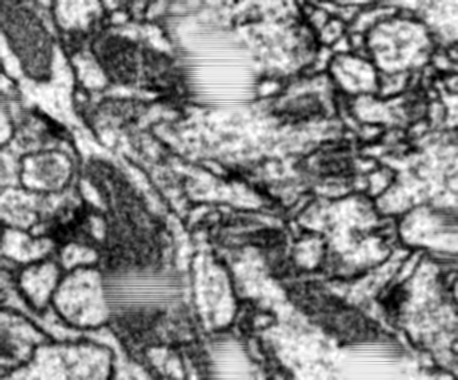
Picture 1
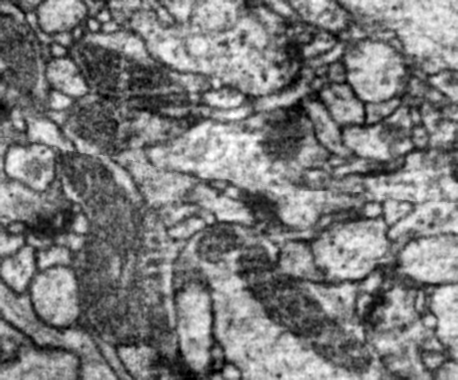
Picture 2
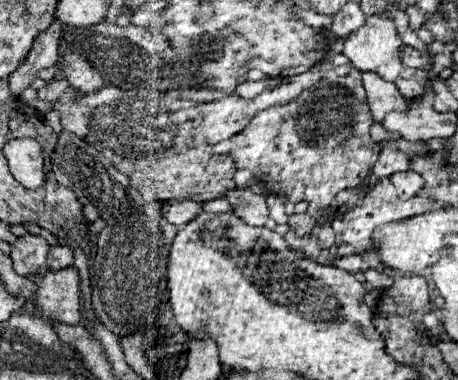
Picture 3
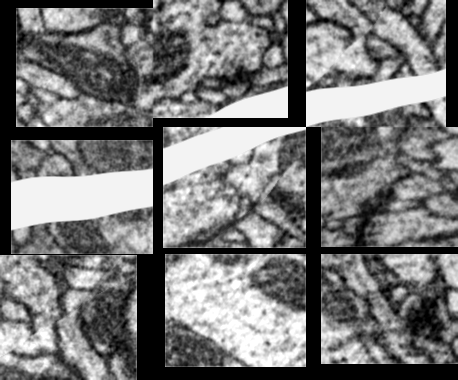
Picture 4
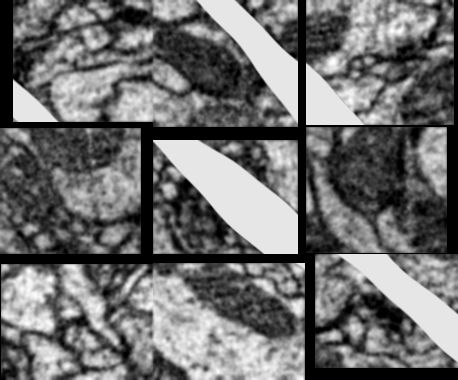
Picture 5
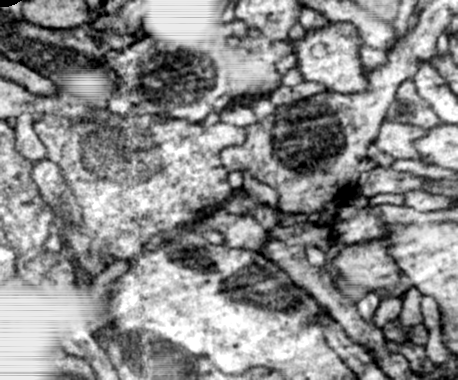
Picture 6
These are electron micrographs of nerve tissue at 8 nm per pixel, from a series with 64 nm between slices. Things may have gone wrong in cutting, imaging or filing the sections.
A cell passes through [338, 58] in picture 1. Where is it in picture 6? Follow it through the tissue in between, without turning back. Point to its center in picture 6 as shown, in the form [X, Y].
[394, 139]

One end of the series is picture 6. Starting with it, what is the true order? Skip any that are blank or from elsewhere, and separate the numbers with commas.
6, 4, 5, 3, 2, 1

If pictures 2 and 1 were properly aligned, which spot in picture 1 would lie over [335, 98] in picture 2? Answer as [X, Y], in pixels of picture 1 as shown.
[352, 74]

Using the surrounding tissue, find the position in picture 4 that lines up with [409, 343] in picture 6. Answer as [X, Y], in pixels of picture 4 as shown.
[437, 339]

